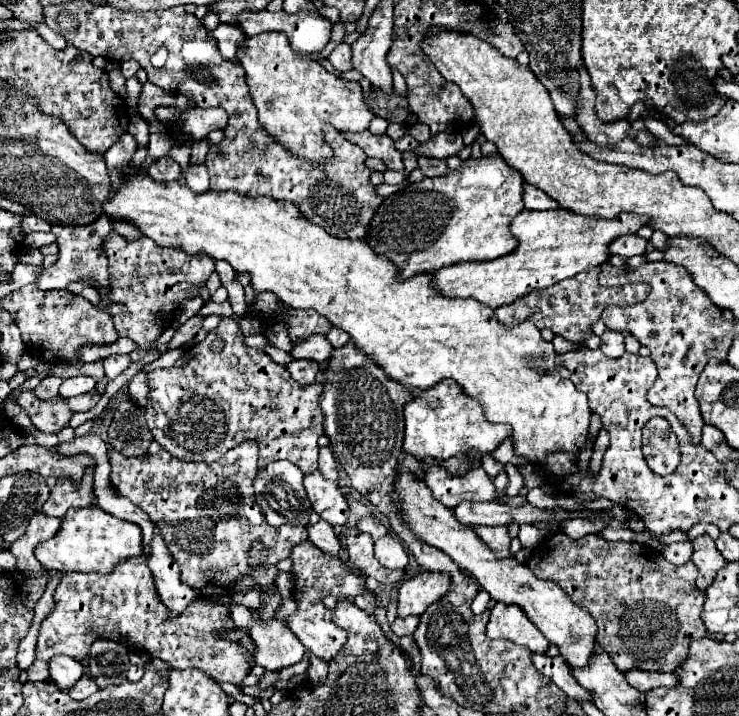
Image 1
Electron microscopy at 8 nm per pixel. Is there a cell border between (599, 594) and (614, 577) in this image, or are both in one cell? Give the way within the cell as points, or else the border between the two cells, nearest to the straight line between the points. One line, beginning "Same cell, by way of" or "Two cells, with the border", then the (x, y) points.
Same cell, by way of (610, 589)

